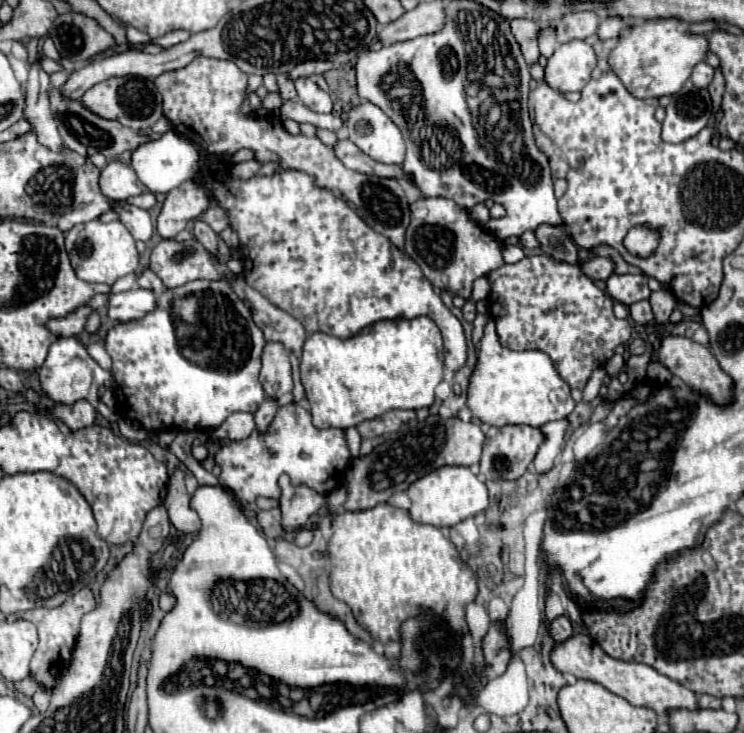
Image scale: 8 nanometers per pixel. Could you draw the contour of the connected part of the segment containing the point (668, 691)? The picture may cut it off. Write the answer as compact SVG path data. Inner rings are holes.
M586 632L574 634L568 638L564 644L556 644L552 652L552 664L562 672L562 674L572 674L576 678L592 680L602 684L606 690L614 692L616 696L622 696L634 706L644 706L654 710L660 716L668 716L670 710L698 710L698 696L684 688L682 684L658 674L654 668L646 664L636 664L636 662L622 662L616 658L610 658Z

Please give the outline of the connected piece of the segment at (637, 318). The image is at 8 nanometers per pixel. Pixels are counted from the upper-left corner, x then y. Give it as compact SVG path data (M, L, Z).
M640 300L640 302L632 304L632 306L630 306L630 316L632 316L632 320L634 320L636 324L642 324L642 326L648 324L648 322L652 322L654 316L652 316L650 302L648 302L648 300Z

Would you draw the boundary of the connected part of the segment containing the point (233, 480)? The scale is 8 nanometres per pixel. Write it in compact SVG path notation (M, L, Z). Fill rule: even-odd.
M292 402L278 408L266 432L254 430L246 440L222 444L214 460L222 468L218 476L220 486L230 490L244 510L258 510L256 498L280 498L278 478L282 474L288 474L296 486L304 484L320 494L338 488L344 482L344 474L352 456L342 430L316 428L310 412Z

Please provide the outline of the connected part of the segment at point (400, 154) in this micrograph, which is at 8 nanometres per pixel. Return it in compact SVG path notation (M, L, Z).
M364 102L350 110L348 138L370 158L384 164L402 164L406 146L398 126L374 104Z

